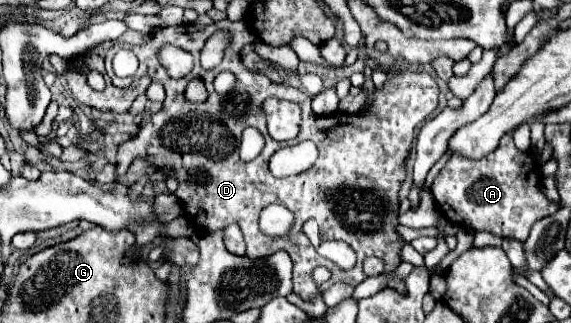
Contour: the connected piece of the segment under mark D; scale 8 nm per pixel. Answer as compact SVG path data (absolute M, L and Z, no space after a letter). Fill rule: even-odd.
M220 20L210 26L200 26L200 24L168 26L156 32L148 44L132 46L132 52L138 56L140 62L134 78L140 78L144 72L154 82L162 82L166 88L166 100L158 114L152 114L146 124L140 124L136 136L132 136L130 140L118 146L116 152L118 174L124 174L126 164L130 164L134 158L146 158L150 164L154 164L156 170L162 170L166 176L174 176L178 180L176 196L184 208L186 220L190 216L198 232L212 234L224 228L226 224L236 222L244 232L248 244L248 252L246 252L248 258L266 258L278 250L286 250L294 264L292 286L294 292L302 298L312 298L336 282L358 286L362 280L366 280L366 274L362 272L362 264L370 256L376 256L384 262L384 274L392 274L402 262L400 248L404 246L404 240L396 232L398 190L406 178L404 162L408 160L412 148L414 128L422 120L426 120L438 106L436 80L428 72L406 68L400 74L390 76L382 88L376 88L368 112L356 112L356 114L340 112L336 114L336 118L324 118L324 116L310 118L310 100L306 98L304 92L288 88L284 84L274 84L266 76L252 74L244 68L240 60L240 48L248 42L254 42L254 32L246 26L244 20L240 22ZM216 30L228 30L230 44L224 50L222 64L206 72L200 68L198 56L208 36ZM166 44L174 44L182 50L188 50L196 58L194 70L186 78L174 80L166 76L166 70L162 68L160 60L152 60L152 54L156 54ZM222 70L230 70L238 80L234 92L228 92L224 96L218 94L212 86L214 78ZM196 76L206 76L206 88L210 96L204 104L190 104L184 98L186 84ZM270 96L288 98L302 106L304 120L298 138L290 142L278 142L270 138L266 130L266 116L262 114L262 102ZM250 126L264 136L266 148L258 154L256 160L242 162L238 156L240 136L242 130ZM302 140L314 140L314 144L318 146L320 154L314 166L292 178L270 176L268 170L270 156L276 150L284 146L300 144ZM268 204L282 204L288 210L292 210L296 222L288 236L274 240L260 232L258 216L260 210ZM308 218L314 218L318 222L322 240L342 240L356 250L354 268L340 270L334 262L318 256L318 252L312 248L312 244L302 232L302 224ZM316 266L326 266L332 272L330 282L322 286L314 284L312 270Z

